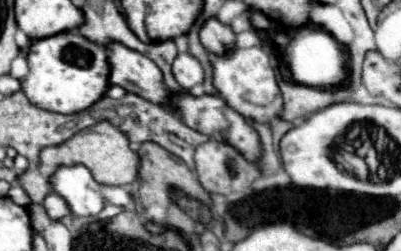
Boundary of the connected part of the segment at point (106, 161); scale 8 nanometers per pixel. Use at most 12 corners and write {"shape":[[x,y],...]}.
{"shape":[[111,122],[45,148],[17,182],[33,204],[59,166],[87,166],[99,184],[133,184],[139,156]]}

